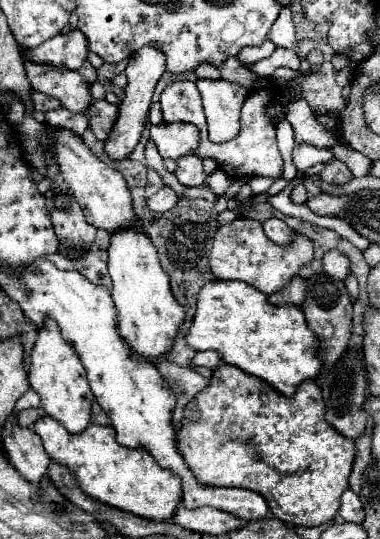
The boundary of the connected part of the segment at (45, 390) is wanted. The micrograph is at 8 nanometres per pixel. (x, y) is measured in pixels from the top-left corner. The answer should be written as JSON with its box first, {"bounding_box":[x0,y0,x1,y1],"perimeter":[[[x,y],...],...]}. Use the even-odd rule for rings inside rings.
{"bounding_box":[28,319,94,433],"perimeter":[[[48,319],[42,329],[38,329],[38,339],[32,349],[32,367],[28,373],[30,387],[40,395],[42,409],[52,419],[60,421],[70,433],[82,433],[90,425],[90,409],[94,403],[94,395],[90,391],[86,369],[78,357],[78,353],[62,339],[56,321]]]}

